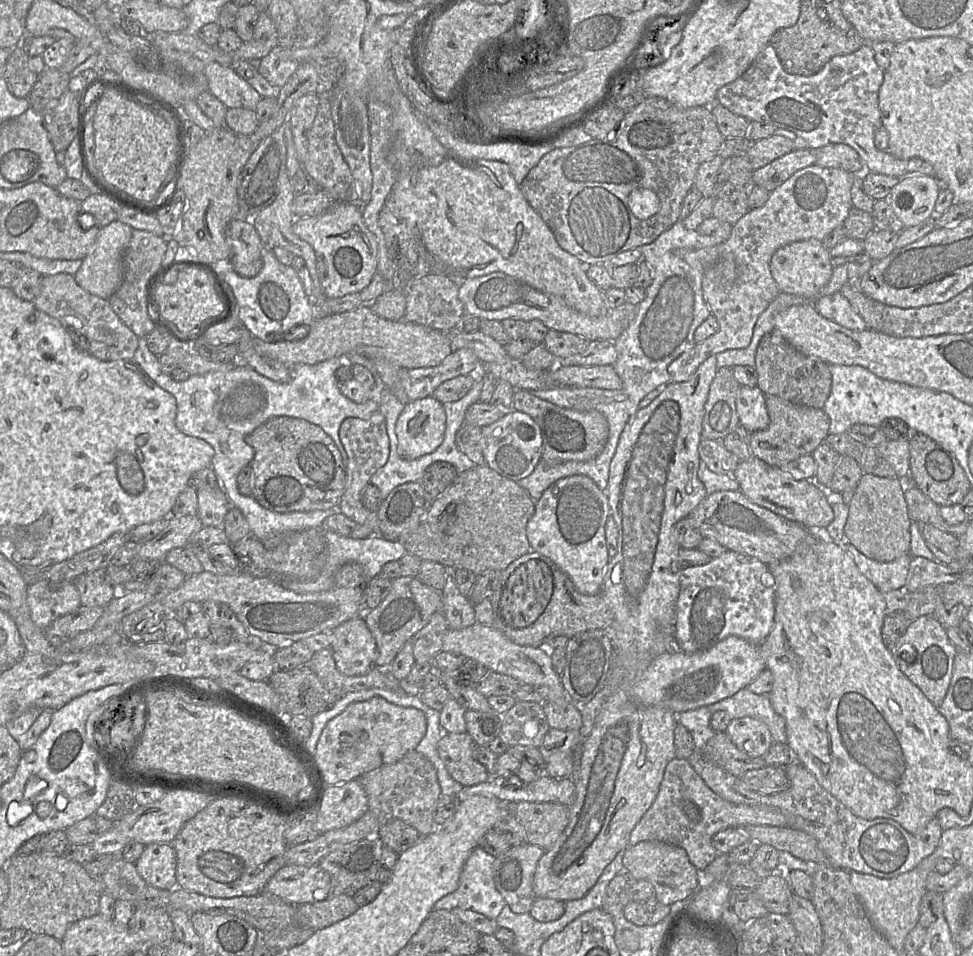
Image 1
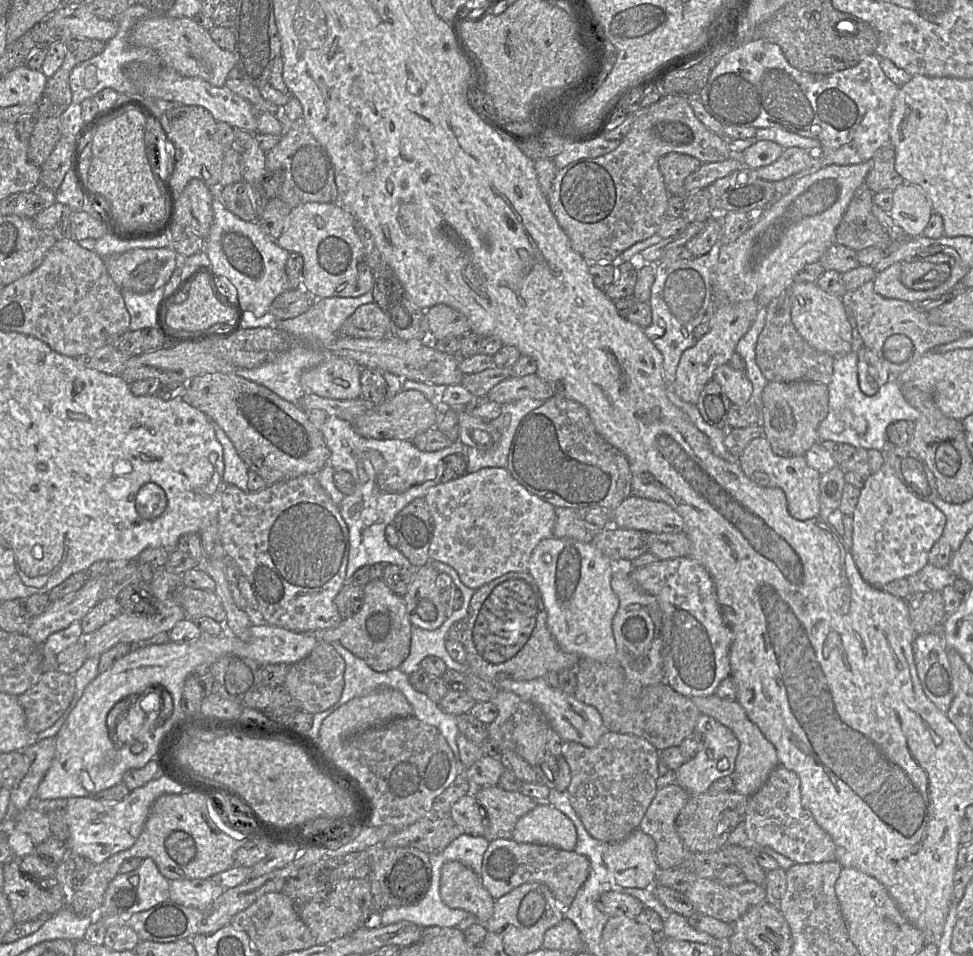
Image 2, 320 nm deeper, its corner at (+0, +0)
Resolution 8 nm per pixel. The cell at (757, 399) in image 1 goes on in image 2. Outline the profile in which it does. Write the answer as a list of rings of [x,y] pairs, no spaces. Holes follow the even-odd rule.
[[[727,363],[720,365],[716,368],[713,379],[720,384],[722,390],[727,395],[728,399],[732,404],[744,405],[750,401],[753,387],[745,372],[733,369]]]

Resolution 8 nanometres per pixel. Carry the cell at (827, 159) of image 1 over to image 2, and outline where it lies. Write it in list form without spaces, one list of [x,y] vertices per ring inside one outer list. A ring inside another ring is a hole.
[[[792,147],[784,149],[772,164],[756,169],[757,176],[763,180],[778,183],[813,165],[813,155],[804,149]]]

